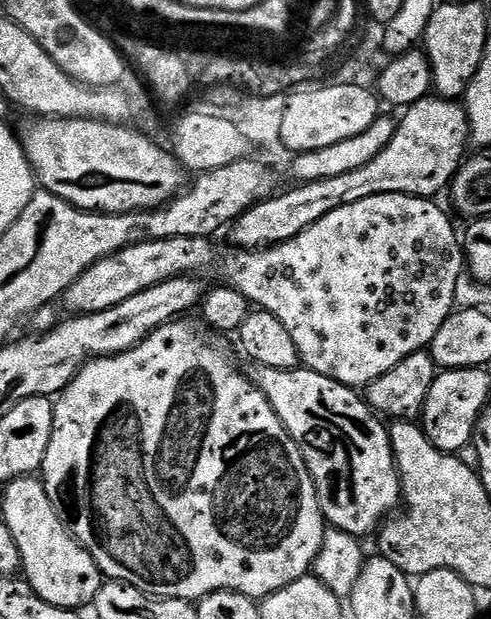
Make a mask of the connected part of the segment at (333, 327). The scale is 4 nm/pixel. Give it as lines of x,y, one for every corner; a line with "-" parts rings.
400,193
373,195
369,199
360,199
358,203
349,203
349,207
337,207
337,211
329,211
329,215
325,215
325,219
317,219
317,223
313,223
313,227
305,227
305,231
301,231
301,235
297,235
285,243
270,245
268,249
256,249
254,251
231,247
231,250
224,257
219,257
218,251
215,250
214,244
216,242
205,237
174,237
173,239
146,241
140,245
130,245
113,255
101,258
97,263
93,263
93,267
85,270
67,288
61,301
62,304
67,304
68,310
66,312
71,315
105,311
109,307
117,307
117,303
125,303
125,299
129,299
132,295
137,295
157,283
165,283
174,277
199,275
202,274
202,269
211,269
216,265
219,268
220,275
223,276
220,278
237,291
241,291
241,295
245,295
252,306
258,307
262,312
273,315
277,319
281,319
281,323
285,323
285,331
289,331
293,344
297,347
299,360
306,368
317,371
342,385
365,387
373,379
385,375
385,371
393,371
393,367
397,367
397,363
401,363
401,359
426,350
432,339
437,335
437,331
441,331
441,323
445,323
445,319
449,319
456,308
456,285
459,278
464,274
465,258
460,234
457,229
455,233
455,225
451,222
452,214
450,212
447,214
438,205
439,203
438,200
429,197
414,197
413,195
401,195

